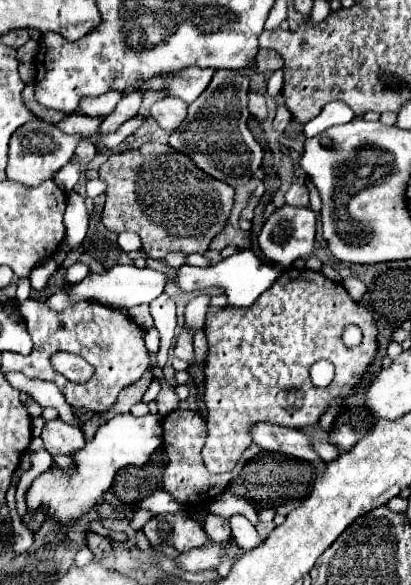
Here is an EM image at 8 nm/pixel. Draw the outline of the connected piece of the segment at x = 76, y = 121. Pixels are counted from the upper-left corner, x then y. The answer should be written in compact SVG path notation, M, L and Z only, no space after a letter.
M69 114L57 126L63 132L69 132L69 134L89 136L89 134L95 132L95 128L99 128L99 124L101 124L101 118L91 118L91 116L81 116L81 114Z

